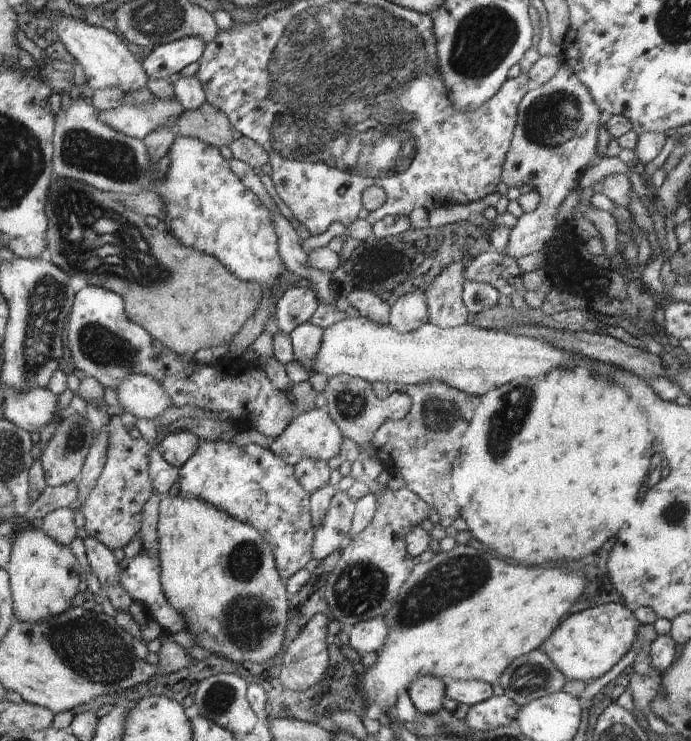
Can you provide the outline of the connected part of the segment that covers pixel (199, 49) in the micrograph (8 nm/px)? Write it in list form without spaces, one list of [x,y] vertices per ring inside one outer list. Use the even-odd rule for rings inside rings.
[[[186,37],[173,43],[154,47],[141,63],[149,78],[170,78],[182,68],[196,62],[202,56],[206,43],[198,37]]]

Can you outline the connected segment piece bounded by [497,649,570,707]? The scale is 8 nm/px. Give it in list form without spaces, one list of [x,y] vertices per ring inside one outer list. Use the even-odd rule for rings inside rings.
[[[534,649],[526,656],[515,658],[497,683],[504,695],[521,707],[543,696],[559,693],[568,681],[544,651]]]

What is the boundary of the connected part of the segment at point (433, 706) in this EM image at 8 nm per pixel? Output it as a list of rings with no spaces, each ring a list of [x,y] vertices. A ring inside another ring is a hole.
[[[425,676],[409,684],[407,692],[417,709],[423,715],[433,715],[442,708],[446,685],[436,677]]]

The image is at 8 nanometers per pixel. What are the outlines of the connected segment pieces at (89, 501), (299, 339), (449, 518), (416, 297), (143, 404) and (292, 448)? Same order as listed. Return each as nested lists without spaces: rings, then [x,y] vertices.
[[[112,414],[107,424],[106,460],[102,472],[79,510],[85,518],[88,536],[106,545],[110,550],[124,548],[142,526],[142,509],[152,496],[149,477],[151,446],[142,438],[133,439],[124,429],[120,416]]]
[[[306,321],[297,326],[290,334],[294,360],[312,375],[313,364],[322,344],[323,330]]]
[[[376,381],[371,383],[371,387],[380,400],[406,394],[411,403],[405,417],[387,420],[378,428],[373,440],[373,458],[378,459],[392,476],[397,474],[404,476],[407,488],[438,510],[440,525],[445,529],[452,526],[460,516],[456,496],[450,486],[453,462],[459,455],[462,435],[469,427],[470,419],[475,415],[481,401],[480,397],[445,385],[431,388],[427,384],[417,386]]]
[[[412,292],[400,296],[389,308],[389,325],[399,333],[409,333],[428,323],[424,292]]]
[[[131,373],[115,390],[124,412],[138,419],[154,420],[167,407],[173,406],[162,387],[148,375]]]
[[[314,408],[298,415],[280,436],[270,441],[269,449],[286,464],[295,467],[304,459],[328,462],[330,458],[340,454],[344,437],[336,423],[324,409]]]

